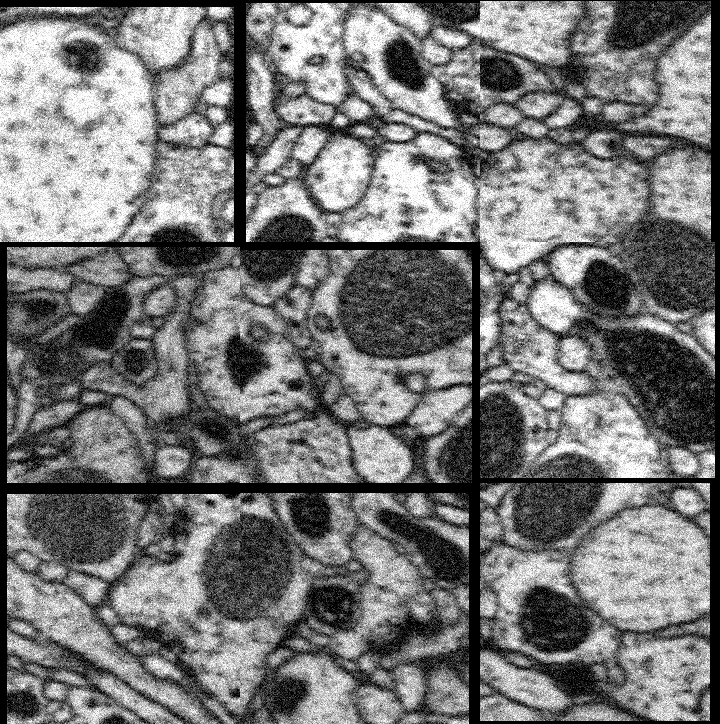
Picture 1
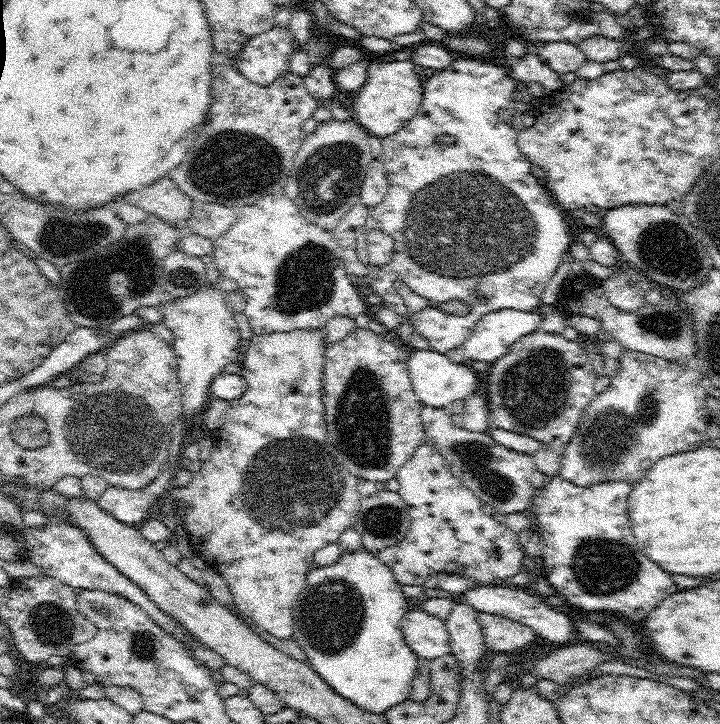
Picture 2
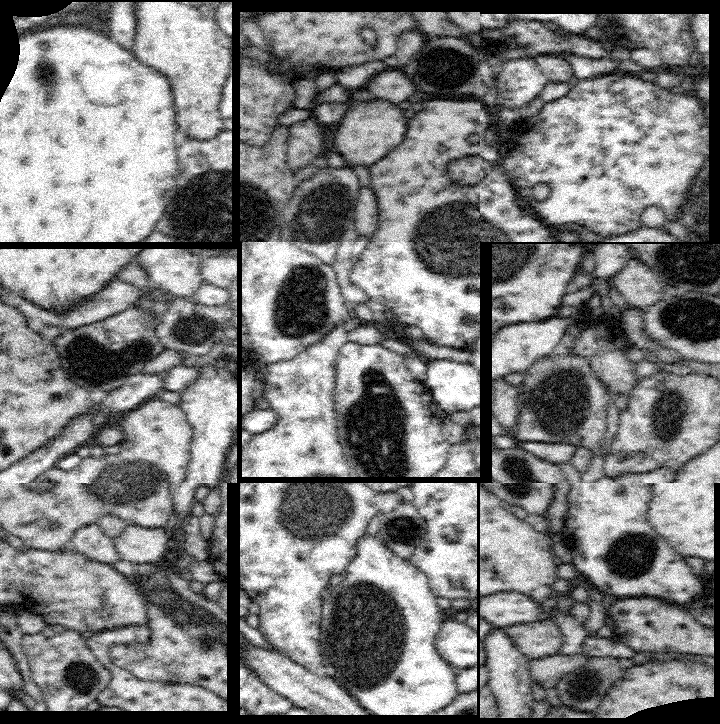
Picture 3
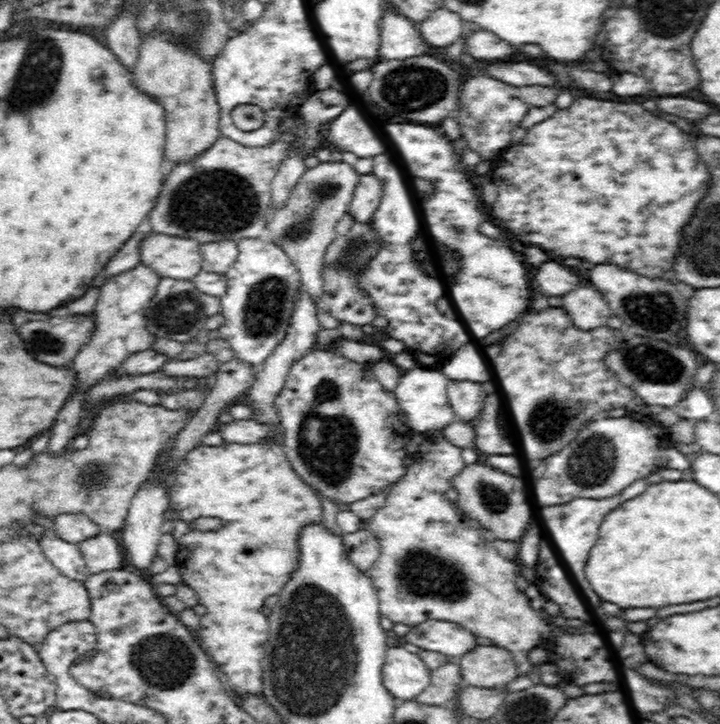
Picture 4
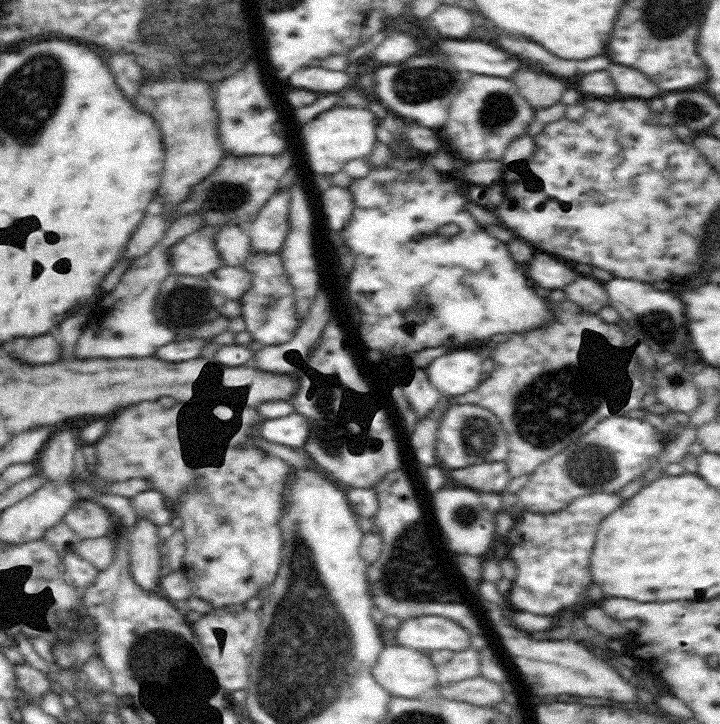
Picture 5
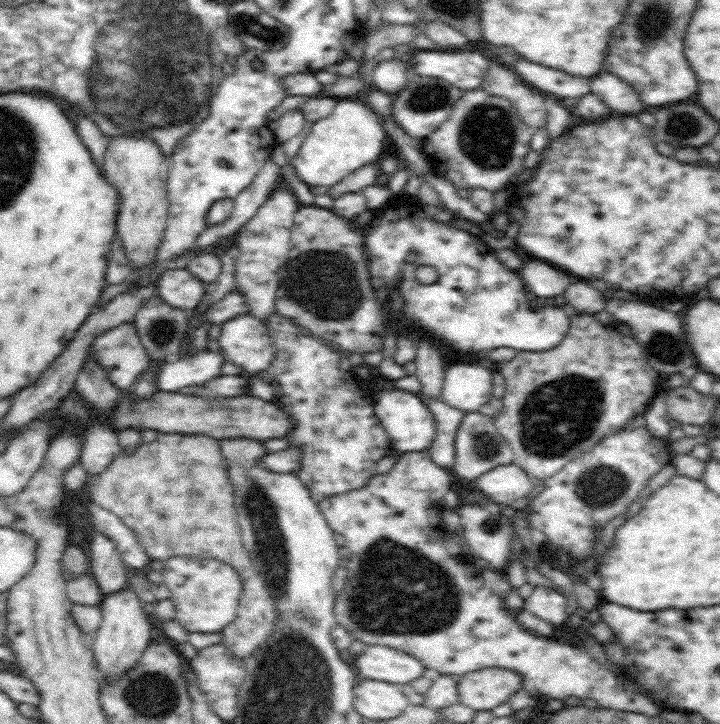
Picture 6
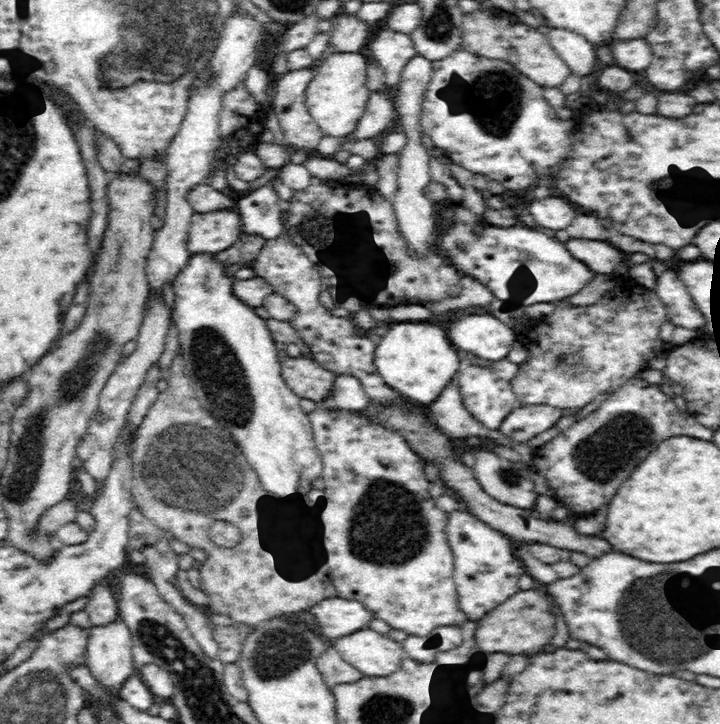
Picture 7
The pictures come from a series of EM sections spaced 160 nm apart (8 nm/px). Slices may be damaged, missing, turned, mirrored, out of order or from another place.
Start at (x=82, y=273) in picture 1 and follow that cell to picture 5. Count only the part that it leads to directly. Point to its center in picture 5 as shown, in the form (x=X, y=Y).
(x=193, y=256)

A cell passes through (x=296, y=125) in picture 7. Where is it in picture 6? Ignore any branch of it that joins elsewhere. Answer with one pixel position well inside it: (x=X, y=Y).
(x=264, y=241)

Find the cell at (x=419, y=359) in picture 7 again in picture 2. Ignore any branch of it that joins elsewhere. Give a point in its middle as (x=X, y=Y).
(x=439, y=382)

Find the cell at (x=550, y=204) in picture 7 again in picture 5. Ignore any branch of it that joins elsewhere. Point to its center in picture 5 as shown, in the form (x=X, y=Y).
(x=546, y=271)

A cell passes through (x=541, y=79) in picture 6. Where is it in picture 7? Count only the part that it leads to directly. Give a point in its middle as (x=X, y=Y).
(x=581, y=56)

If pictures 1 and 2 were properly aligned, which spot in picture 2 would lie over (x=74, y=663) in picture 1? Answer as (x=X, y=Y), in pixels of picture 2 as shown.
(x=107, y=580)

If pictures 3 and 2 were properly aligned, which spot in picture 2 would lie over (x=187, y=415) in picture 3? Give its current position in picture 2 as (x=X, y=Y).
(x=177, y=357)

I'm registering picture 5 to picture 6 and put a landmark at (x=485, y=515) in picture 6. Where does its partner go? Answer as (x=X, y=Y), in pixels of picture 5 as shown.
(x=470, y=502)

